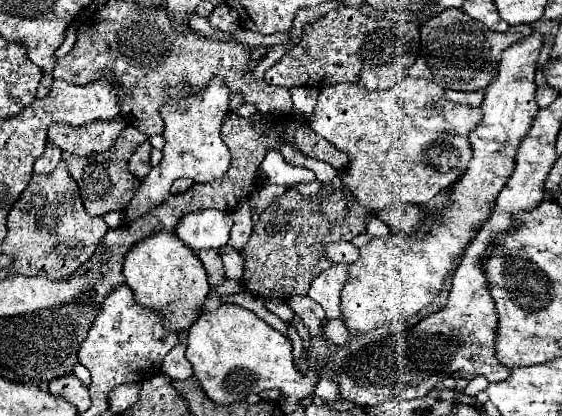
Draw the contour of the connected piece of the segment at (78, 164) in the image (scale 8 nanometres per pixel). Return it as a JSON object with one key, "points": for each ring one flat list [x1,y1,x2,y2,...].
{"points":[[128,124,124,132,118,136,116,146,110,150,104,150,100,154,88,154,88,158,76,158,72,154,62,154,62,158,68,162,72,178,80,186,82,202,90,216,104,216,106,212,124,210,124,206,130,202,130,198,140,186,140,180,128,170,128,160,144,140,148,140,148,136,140,134,136,126]]}

